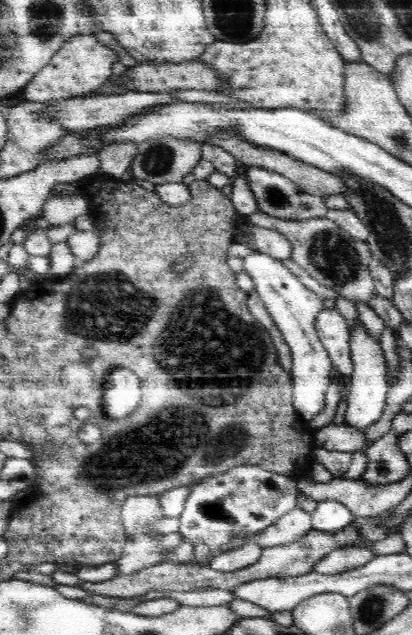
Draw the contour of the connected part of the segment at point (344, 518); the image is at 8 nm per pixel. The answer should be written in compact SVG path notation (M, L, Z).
M326 499L316 505L316 509L311 513L311 522L314 530L333 532L350 525L354 517L343 503Z

